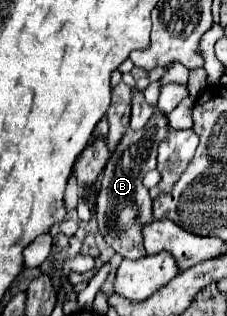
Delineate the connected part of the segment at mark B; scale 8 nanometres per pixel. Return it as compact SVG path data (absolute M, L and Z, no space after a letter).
M153 113L153 117L141 129L141 137L131 137L131 129L127 129L125 137L119 141L115 153L111 153L111 159L107 161L101 175L95 219L99 223L99 233L103 235L105 243L125 259L141 259L147 255L141 231L145 225L151 223L153 215L151 215L151 197L147 187L143 185L143 175L157 167L157 147L159 141L167 135L167 129L169 123L163 113Z

